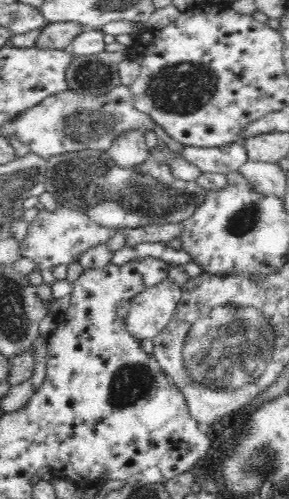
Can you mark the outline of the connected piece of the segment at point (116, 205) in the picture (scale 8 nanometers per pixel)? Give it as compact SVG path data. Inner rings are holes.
M85 149L82 151L58 154L46 159L46 191L51 193L59 207L76 209L92 218L98 226L113 230L123 228L140 228L148 225L181 223L194 216L199 206L206 202L209 190L197 181L183 181L173 177L171 169L164 162L150 159L141 165L123 167L115 165L115 160L108 151Z

